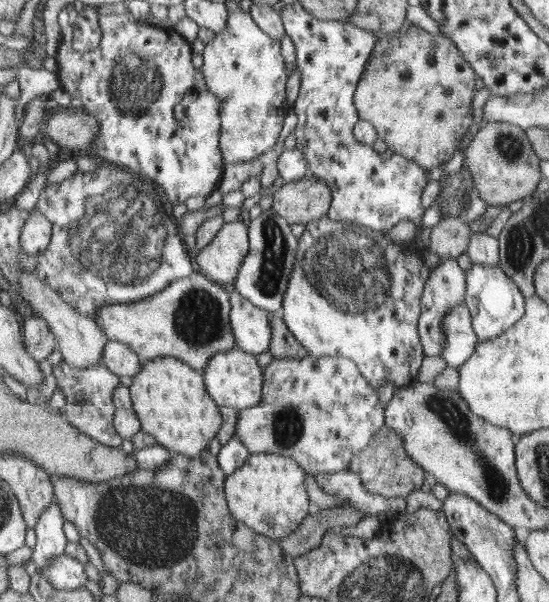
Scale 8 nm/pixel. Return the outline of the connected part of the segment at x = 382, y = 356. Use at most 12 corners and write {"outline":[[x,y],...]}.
{"outline":[[326,215],[300,237],[284,323],[376,390],[414,384],[432,270]]}

